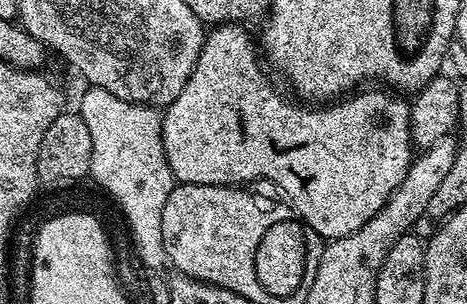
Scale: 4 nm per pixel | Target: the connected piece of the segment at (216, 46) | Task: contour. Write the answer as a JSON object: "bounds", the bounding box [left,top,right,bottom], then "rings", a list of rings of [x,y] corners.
{"bounds":[161,25,415,241],"rings":[[[217,25],[212,28],[206,34],[205,44],[199,55],[199,61],[195,63],[195,69],[191,73],[191,77],[187,77],[187,85],[183,85],[183,93],[179,93],[179,97],[175,97],[175,101],[171,101],[171,105],[167,108],[164,108],[163,114],[161,116],[161,136],[163,137],[163,153],[167,157],[167,165],[171,165],[171,173],[173,174],[174,180],[178,184],[190,183],[191,185],[219,185],[221,187],[235,187],[238,185],[253,185],[256,179],[266,179],[269,183],[274,183],[278,187],[280,194],[284,196],[287,200],[290,207],[293,208],[298,219],[301,219],[307,224],[311,229],[315,229],[315,233],[319,233],[322,237],[322,240],[328,241],[331,239],[338,239],[339,237],[347,237],[351,233],[355,233],[355,229],[359,229],[363,225],[367,225],[367,221],[371,221],[371,217],[375,217],[381,209],[383,209],[385,202],[395,193],[395,189],[399,189],[399,185],[403,181],[403,177],[407,177],[409,172],[409,167],[413,164],[415,158],[415,140],[413,138],[413,129],[411,126],[411,107],[408,102],[404,103],[402,96],[400,94],[394,93],[389,89],[377,89],[381,91],[365,91],[369,89],[361,89],[356,93],[350,94],[348,97],[342,97],[336,101],[330,102],[328,105],[302,105],[300,102],[294,101],[292,98],[284,99],[283,96],[277,92],[277,87],[275,84],[269,80],[270,72],[266,70],[263,66],[262,56],[259,54],[258,44],[255,42],[254,36],[253,39],[251,36],[245,32],[246,28],[241,25]]]}

